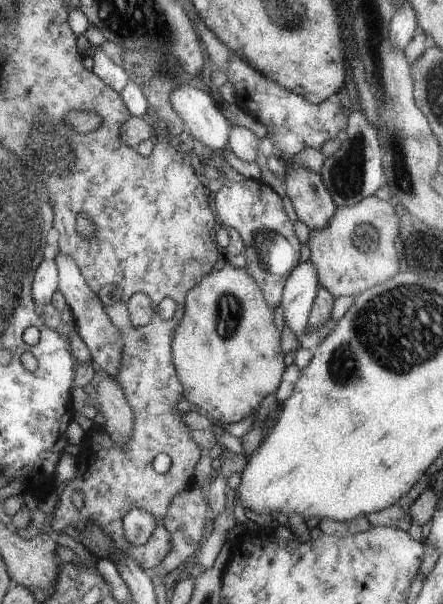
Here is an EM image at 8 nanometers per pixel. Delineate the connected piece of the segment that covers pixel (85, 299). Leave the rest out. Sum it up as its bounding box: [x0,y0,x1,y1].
[54,252,123,379]

